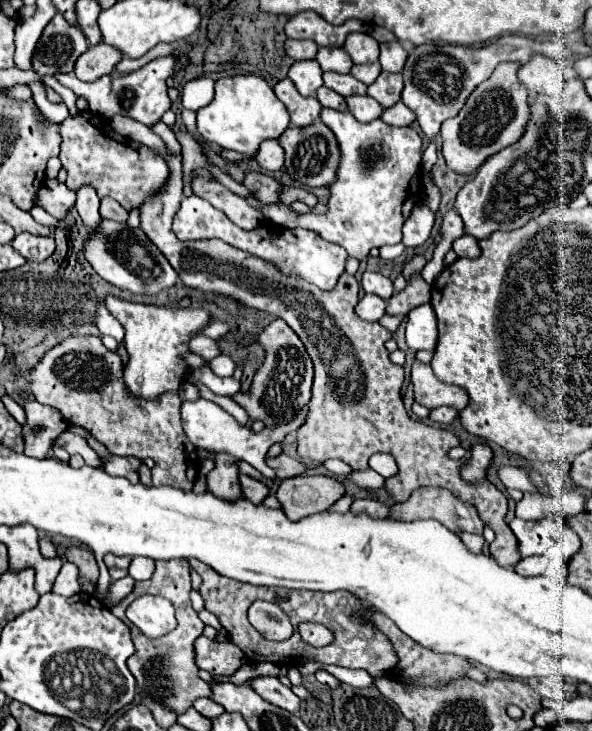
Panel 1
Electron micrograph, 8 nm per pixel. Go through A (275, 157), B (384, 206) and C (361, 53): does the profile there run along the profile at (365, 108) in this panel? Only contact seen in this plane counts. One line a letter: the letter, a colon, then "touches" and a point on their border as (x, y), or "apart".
A: apart
B: touches (359, 120)
C: apart

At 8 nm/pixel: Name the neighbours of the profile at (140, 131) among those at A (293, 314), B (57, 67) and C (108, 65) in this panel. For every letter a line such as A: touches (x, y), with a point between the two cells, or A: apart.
A: touches (161, 140)
B: apart
C: apart

